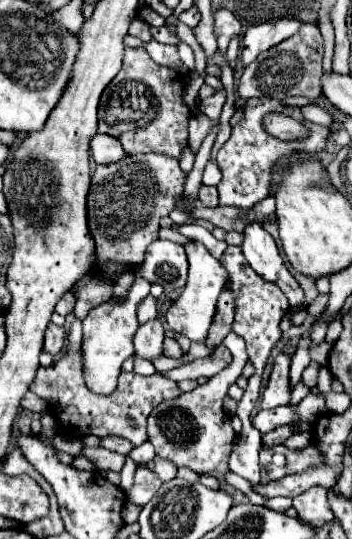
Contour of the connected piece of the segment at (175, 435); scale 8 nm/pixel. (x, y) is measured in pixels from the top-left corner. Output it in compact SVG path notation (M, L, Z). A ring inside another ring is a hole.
M229 333L223 339L223 345L233 353L233 363L225 367L225 371L213 375L207 383L197 385L189 393L181 393L175 399L165 399L159 403L153 413L149 415L149 441L155 447L157 457L173 461L177 467L185 465L193 469L197 475L211 475L219 479L221 485L227 485L225 475L229 473L229 455L233 451L233 443L237 439L237 433L231 427L231 415L223 411L221 399L227 395L227 389L231 383L237 381L241 375L245 363L247 363L247 351L245 341L237 333Z

